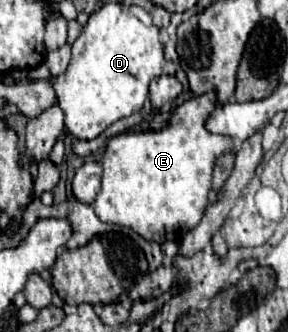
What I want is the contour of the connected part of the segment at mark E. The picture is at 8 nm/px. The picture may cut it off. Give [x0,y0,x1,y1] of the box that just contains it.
[93,93,233,241]

